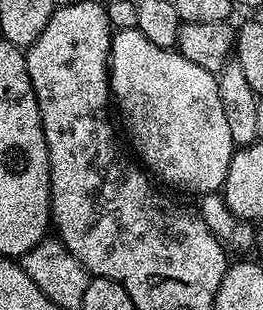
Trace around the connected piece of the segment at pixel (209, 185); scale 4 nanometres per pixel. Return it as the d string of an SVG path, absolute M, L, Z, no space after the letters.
M137 30L117 31L116 34L114 34L113 44L109 50L109 89L112 102L115 104L116 110L117 107L121 110L121 119L125 122L125 127L129 130L130 137L133 138L133 147L137 150L138 157L142 159L140 162L144 164L162 184L165 182L166 185L164 184L164 186L166 188L178 187L181 191L190 191L195 197L220 192L222 188L224 188L227 169L231 165L231 157L235 150L235 144L227 126L227 117L223 114L223 101L219 101L219 85L217 84L217 75L214 74L214 72L208 71L207 69L199 69L199 65L187 61L187 57L183 57L180 51L176 49L160 47L159 45L153 44L152 41L147 41L147 37L143 37L143 33L139 33Z

